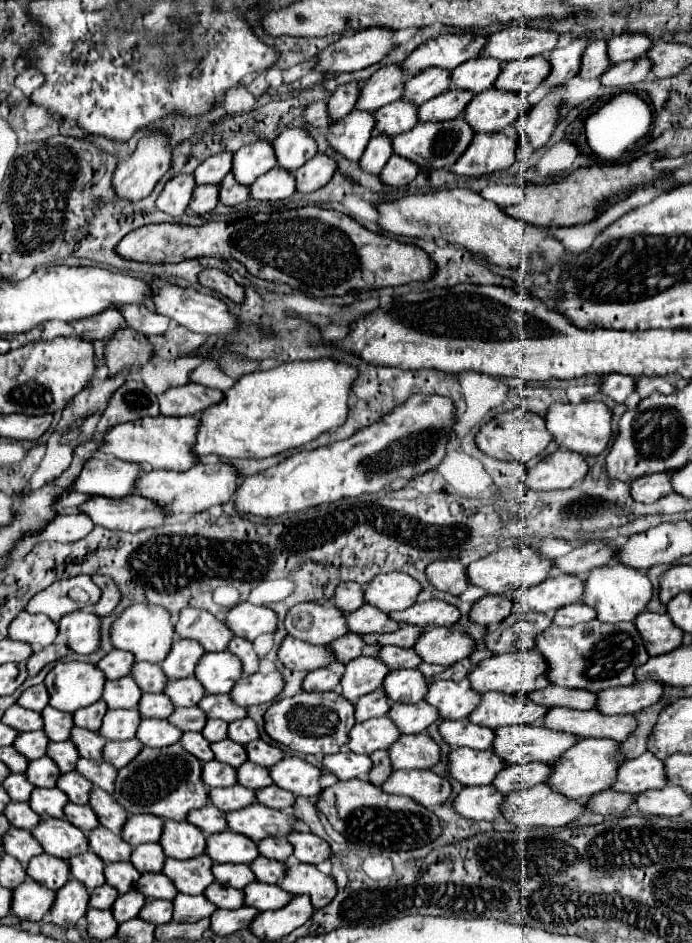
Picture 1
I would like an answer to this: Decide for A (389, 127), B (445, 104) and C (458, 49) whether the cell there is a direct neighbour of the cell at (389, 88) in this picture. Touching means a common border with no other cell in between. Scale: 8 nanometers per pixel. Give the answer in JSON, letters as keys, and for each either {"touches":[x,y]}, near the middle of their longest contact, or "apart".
{"A":{"touches":[384,105]},"B":"apart","C":{"touches":[403,71]}}

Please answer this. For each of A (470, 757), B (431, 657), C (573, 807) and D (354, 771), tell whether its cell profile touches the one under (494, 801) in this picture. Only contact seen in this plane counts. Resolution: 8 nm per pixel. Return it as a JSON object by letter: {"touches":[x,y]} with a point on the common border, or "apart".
{"A":{"touches":[478,785]},"B":"apart","C":{"touches":[500,804]},"D":"apart"}

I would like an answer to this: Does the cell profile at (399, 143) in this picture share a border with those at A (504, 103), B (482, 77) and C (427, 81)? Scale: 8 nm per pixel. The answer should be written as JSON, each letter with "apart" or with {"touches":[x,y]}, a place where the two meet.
{"A":{"touches":[468,124]},"B":"apart","C":"apart"}

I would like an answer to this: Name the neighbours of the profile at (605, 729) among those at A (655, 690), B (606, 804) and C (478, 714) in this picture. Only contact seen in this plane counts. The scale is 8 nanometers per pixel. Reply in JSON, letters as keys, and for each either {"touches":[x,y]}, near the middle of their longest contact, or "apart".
{"A":{"touches":[612,714]},"B":"apart","C":{"touches":[543,715]}}

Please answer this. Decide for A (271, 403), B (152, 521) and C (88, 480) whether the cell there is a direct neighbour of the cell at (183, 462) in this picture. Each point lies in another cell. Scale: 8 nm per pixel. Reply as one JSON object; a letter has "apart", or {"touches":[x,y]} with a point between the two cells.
{"A":{"touches":[196,439]},"B":"apart","C":{"touches":[120,458]}}

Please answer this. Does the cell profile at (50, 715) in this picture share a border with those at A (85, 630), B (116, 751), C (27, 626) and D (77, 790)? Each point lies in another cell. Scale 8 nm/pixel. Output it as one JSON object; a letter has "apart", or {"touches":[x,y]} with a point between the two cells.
{"A":"apart","B":"apart","C":"apart","D":"apart"}

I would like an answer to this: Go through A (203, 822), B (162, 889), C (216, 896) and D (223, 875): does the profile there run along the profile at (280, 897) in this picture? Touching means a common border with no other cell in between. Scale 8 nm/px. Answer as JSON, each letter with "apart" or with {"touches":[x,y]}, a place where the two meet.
{"A":"apart","B":"apart","C":{"touches":[243,897]},"D":{"touches":[248,883]}}

